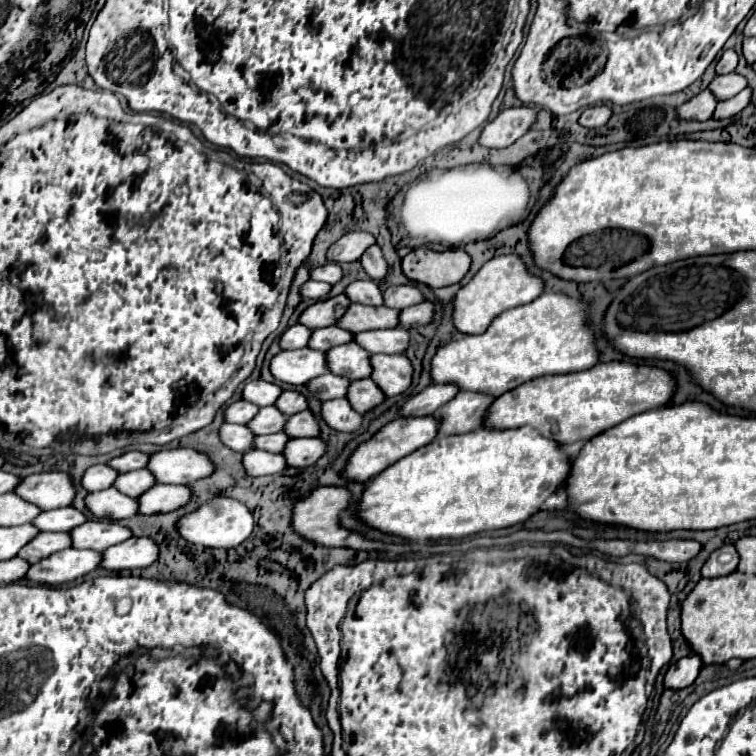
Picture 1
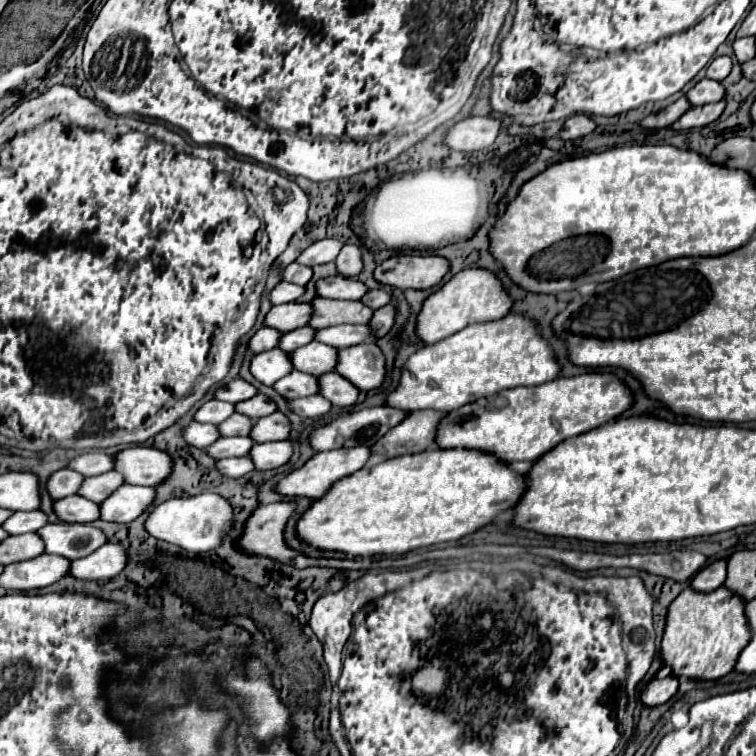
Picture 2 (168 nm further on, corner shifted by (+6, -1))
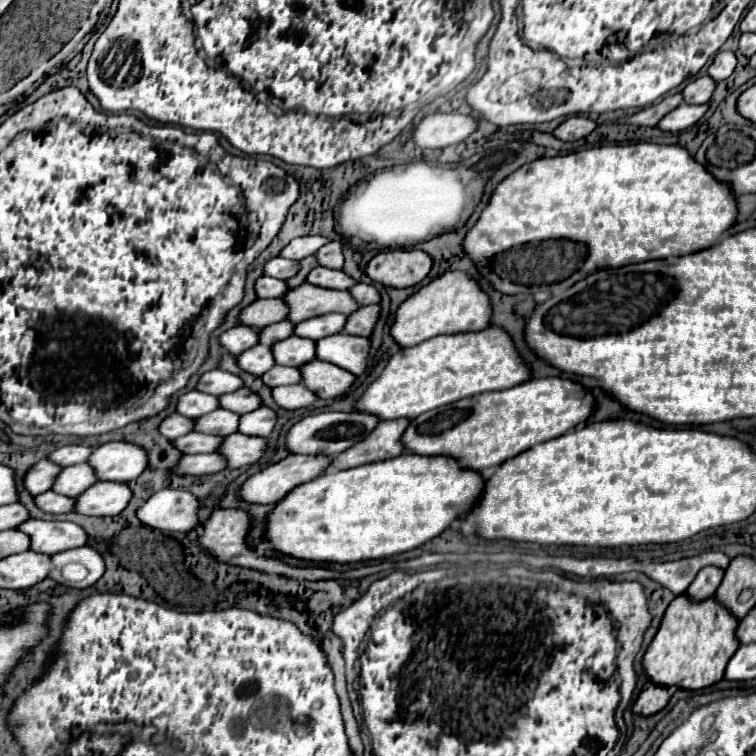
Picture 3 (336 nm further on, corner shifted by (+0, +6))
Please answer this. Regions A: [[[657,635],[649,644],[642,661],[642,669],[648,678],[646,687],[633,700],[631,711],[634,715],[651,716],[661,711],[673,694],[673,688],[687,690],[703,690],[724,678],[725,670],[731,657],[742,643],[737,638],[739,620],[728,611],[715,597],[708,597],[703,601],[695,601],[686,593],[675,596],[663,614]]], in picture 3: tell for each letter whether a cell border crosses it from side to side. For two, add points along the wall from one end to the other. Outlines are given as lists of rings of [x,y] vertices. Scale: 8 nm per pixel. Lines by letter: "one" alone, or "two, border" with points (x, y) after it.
A: two, border (648, 680), (661, 683), (673, 687)

